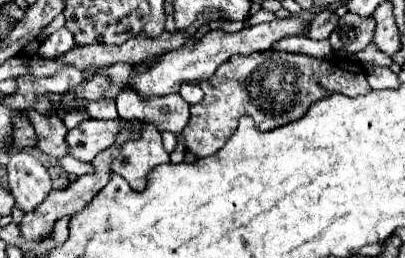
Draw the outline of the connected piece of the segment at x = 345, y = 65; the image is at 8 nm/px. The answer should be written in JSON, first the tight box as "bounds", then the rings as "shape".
{"bounds":[181,50,371,156],"shape":[[[267,50],[267,52],[255,52],[249,56],[231,56],[231,60],[227,60],[209,80],[205,80],[203,84],[199,84],[201,90],[205,92],[203,100],[195,106],[191,106],[191,120],[185,126],[185,130],[181,132],[185,146],[189,152],[193,152],[195,156],[209,156],[215,150],[219,150],[227,136],[231,136],[239,124],[241,116],[251,116],[255,120],[255,126],[259,130],[273,130],[279,126],[285,126],[293,120],[299,120],[313,102],[331,96],[331,94],[345,94],[345,96],[363,96],[371,92],[371,86],[367,82],[367,72],[365,68],[355,62],[355,60],[319,60],[319,58],[311,58],[305,54],[289,54],[289,52],[275,52],[275,50]]]}

